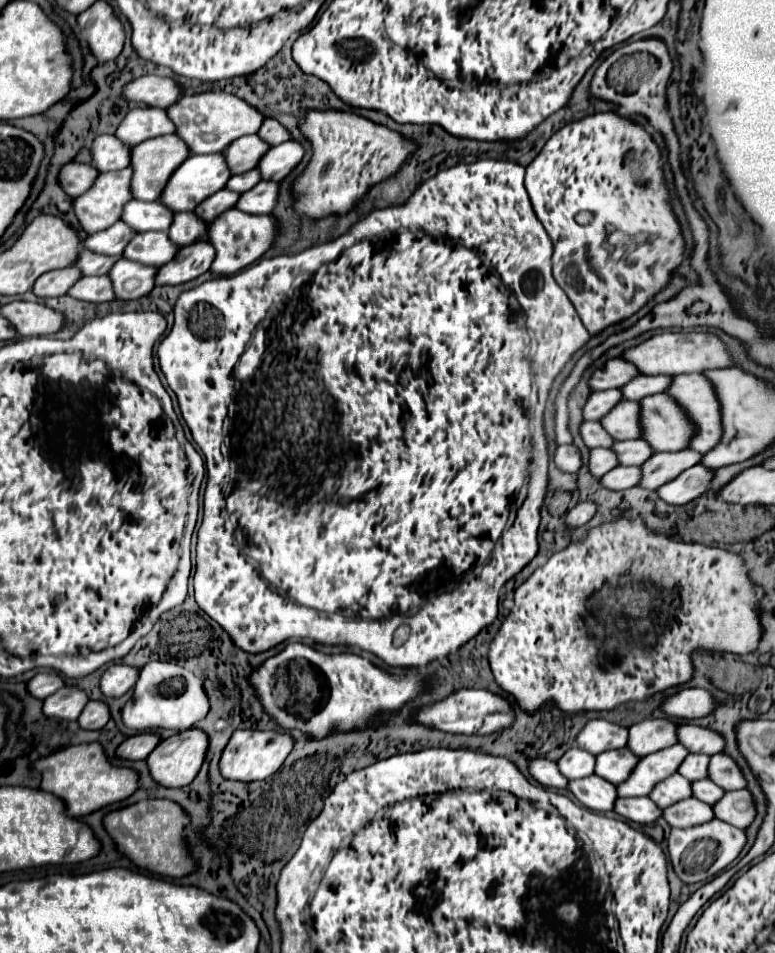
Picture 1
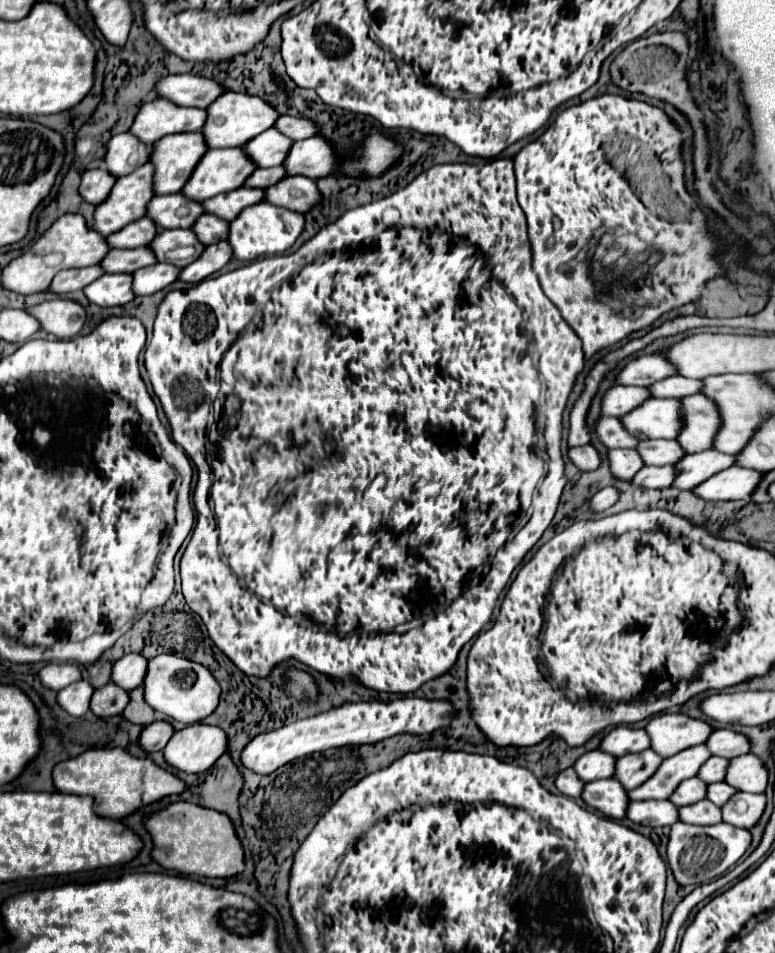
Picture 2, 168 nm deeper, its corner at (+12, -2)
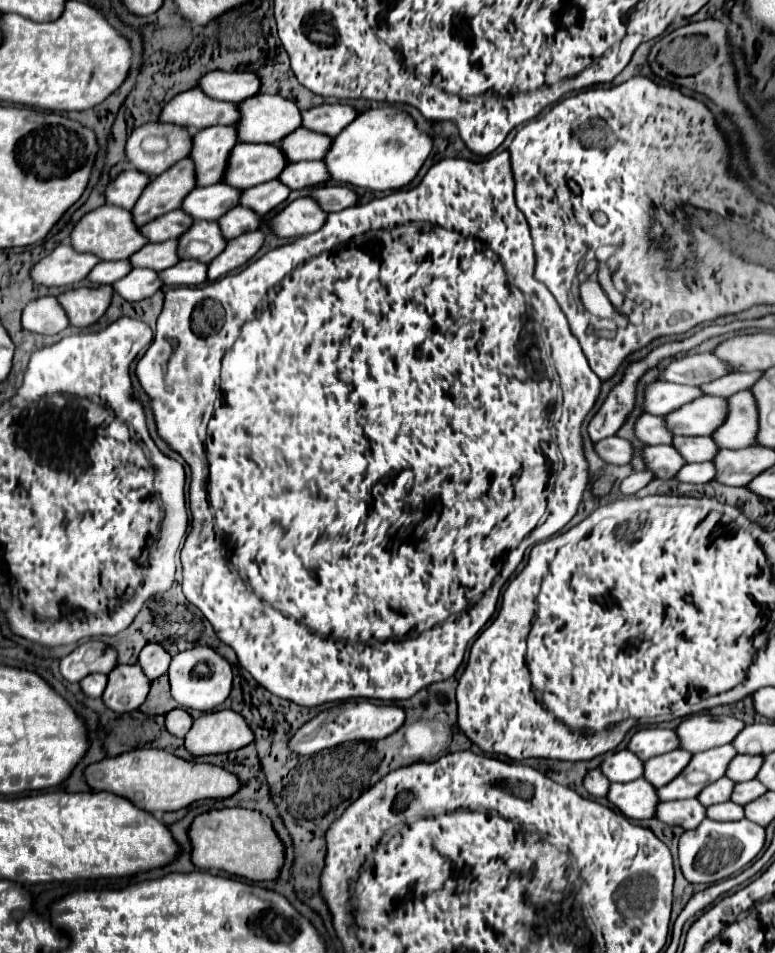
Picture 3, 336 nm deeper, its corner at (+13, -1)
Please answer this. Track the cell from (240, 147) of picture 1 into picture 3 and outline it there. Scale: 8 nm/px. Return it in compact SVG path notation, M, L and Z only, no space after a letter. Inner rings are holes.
M296 128L280 142L282 154L288 162L320 160L322 152L326 152L328 146L330 146L330 136L318 132L306 132L304 128Z

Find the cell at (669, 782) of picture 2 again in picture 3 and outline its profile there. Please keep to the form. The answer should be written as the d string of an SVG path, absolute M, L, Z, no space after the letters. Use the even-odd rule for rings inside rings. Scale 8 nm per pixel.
M730 744L710 748L706 752L698 752L690 758L688 766L666 786L656 788L658 798L664 800L682 800L682 798L696 798L700 788L706 784L722 778L726 764L734 758L734 748Z

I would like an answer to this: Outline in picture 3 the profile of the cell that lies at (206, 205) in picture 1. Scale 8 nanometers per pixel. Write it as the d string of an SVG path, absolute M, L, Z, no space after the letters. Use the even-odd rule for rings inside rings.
M270 180L270 182L258 184L258 186L246 188L240 194L238 204L264 216L270 210L274 210L278 204L282 204L288 198L288 194L290 194L290 188L286 188L280 180Z

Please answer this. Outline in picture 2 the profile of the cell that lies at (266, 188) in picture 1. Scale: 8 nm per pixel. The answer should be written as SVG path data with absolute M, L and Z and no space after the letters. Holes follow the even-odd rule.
M295 175L295 177L285 177L273 187L267 187L267 201L279 207L287 207L291 211L301 211L307 213L313 207L321 205L321 193L315 185L315 181Z

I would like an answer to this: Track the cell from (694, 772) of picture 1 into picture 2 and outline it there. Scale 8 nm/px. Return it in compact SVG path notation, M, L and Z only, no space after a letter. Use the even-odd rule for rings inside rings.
M711 757L699 771L699 779L707 781L707 783L715 783L715 781L725 781L725 775L727 775L727 765L729 765L729 759L723 759L723 757Z

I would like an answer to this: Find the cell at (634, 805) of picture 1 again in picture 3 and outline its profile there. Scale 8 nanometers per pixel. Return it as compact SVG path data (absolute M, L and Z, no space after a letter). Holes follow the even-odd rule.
M674 800L674 802L660 802L656 806L654 818L668 824L668 826L680 826L684 830L696 828L706 816L706 808L698 804L698 800Z

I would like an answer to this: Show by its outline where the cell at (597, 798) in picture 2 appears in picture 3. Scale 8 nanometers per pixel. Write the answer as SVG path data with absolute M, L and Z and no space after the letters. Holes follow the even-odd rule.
M642 778L622 784L610 784L606 798L630 820L652 818L654 804L658 804L658 798L654 796L654 786Z

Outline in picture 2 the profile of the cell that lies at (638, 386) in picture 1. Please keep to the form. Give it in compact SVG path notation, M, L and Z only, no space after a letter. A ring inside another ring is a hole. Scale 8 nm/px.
M669 377L665 381L657 381L651 385L653 397L687 397L687 395L697 395L703 391L703 383L697 379L687 379L687 377Z

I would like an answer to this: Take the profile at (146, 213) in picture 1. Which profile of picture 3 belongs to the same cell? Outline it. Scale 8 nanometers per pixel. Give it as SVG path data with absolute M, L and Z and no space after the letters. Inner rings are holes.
M212 184L190 190L180 204L180 210L192 220L218 220L224 212L238 204L240 190L226 184Z

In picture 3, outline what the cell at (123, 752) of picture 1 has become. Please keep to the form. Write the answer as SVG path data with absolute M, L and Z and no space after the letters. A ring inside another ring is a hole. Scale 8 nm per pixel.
M178 708L178 710L172 710L166 714L166 720L164 720L164 728L168 734L172 736L178 736L178 738L184 738L186 732L190 730L190 724L192 724L192 718L186 710Z

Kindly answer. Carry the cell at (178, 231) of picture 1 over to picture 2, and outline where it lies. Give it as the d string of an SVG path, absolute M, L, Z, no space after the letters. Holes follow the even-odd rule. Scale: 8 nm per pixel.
M205 213L197 219L197 223L193 225L193 231L197 233L197 237L201 237L199 241L205 245L211 245L219 239L227 239L227 231L229 231L229 221L223 221L221 217L215 217L211 213Z

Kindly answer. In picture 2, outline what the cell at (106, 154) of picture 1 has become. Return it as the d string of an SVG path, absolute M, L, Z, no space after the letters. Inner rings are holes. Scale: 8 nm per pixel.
M131 133L115 135L107 143L107 155L103 163L115 177L123 177L125 173L133 173L139 165L145 165L151 159L151 145L139 141L139 137Z

